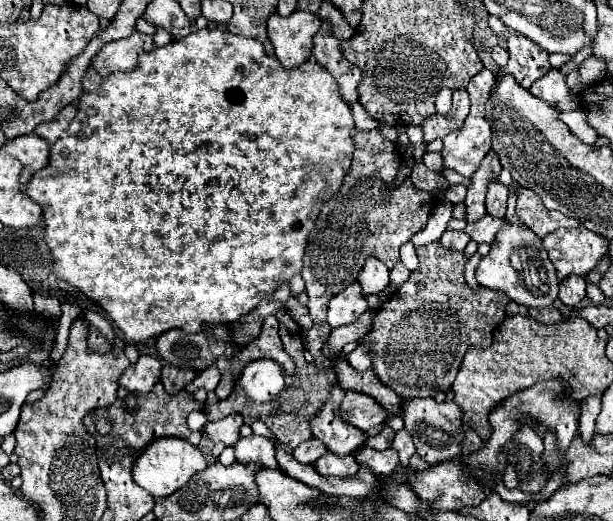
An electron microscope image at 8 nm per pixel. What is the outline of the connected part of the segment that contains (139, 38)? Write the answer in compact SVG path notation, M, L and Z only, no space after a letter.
M132 32L128 38L108 42L98 50L98 54L92 58L84 78L82 86L84 90L96 90L102 82L112 72L120 70L134 70L138 64L138 54L152 50L152 38L140 32Z

